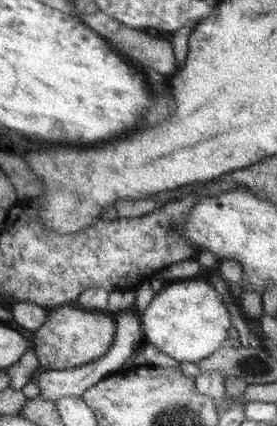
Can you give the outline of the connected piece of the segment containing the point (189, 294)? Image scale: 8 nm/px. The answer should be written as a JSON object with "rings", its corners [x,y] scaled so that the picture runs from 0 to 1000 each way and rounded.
{"rings":[[[700,655],[625,660],[567,688],[505,751],[516,793],[646,852],[762,836],[816,808],[834,775],[834,742],[801,692],[762,667]]]}

